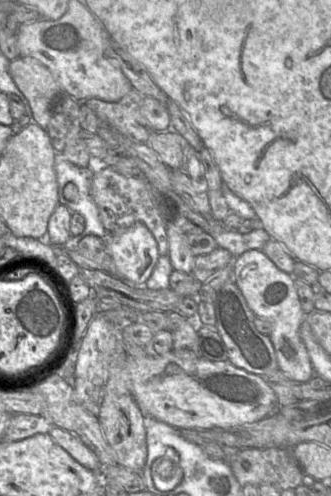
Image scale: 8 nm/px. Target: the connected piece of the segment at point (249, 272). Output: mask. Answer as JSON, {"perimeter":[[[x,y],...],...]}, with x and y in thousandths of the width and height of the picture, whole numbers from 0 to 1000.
{"perimeter":[[[755,502],[704,522],[707,569],[737,597],[746,615],[764,631],[785,641],[822,651],[822,667],[813,681],[825,694],[837,722],[840,744],[876,764],[900,772],[934,768],[952,758],[937,720],[906,679],[906,657],[921,643],[888,571],[888,558],[846,544],[789,502]]]}

